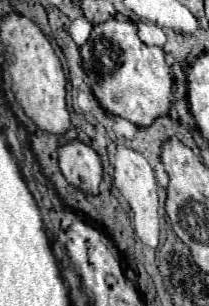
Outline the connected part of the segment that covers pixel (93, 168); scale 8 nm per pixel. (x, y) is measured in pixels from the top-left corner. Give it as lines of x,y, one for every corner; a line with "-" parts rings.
69,142
59,148
59,168
69,184
85,192
87,196
99,194
103,180
103,164
99,154
81,142

